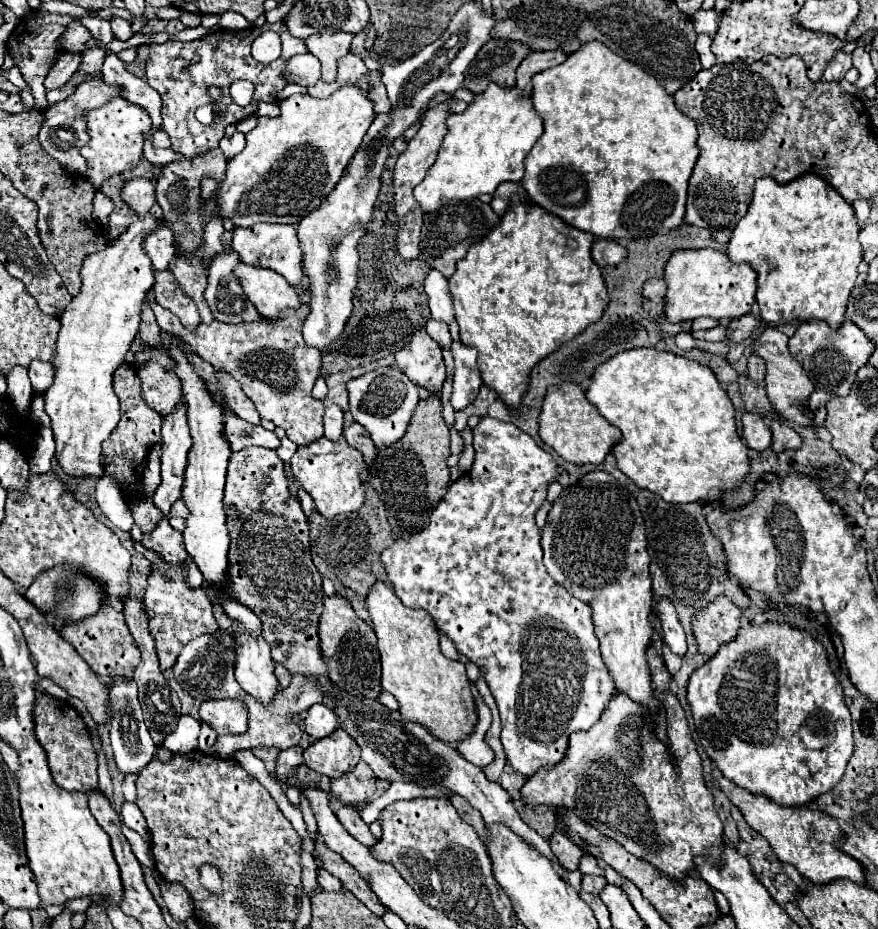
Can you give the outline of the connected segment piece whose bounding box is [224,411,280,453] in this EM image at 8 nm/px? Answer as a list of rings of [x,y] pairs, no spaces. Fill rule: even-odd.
[[[232,411],[224,413],[224,437],[228,439],[230,449],[234,453],[252,445],[260,445],[268,449],[276,449],[280,445],[280,439],[276,437],[274,431],[268,431],[262,425],[250,425]]]

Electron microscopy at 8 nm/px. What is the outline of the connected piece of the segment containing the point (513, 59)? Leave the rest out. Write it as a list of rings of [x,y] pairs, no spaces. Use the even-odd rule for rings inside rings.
[[[500,39],[488,41],[468,65],[464,87],[474,95],[484,93],[490,83],[512,87],[516,83],[516,67],[526,55],[528,47],[520,47],[520,43],[508,43]]]

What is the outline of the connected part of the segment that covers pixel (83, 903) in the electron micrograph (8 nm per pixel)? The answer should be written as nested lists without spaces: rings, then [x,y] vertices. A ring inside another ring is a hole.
[[[89,897],[75,898],[66,901],[64,903],[64,908],[72,911],[73,913],[84,913],[92,903],[93,902]]]

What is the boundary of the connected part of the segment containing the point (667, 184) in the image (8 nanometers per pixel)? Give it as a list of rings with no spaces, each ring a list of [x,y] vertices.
[[[592,41],[592,43],[586,43],[584,47],[580,47],[580,51],[574,51],[564,63],[532,77],[532,103],[534,103],[534,111],[544,121],[544,135],[538,139],[538,143],[528,153],[526,173],[522,177],[522,187],[528,191],[528,197],[534,205],[540,205],[542,209],[560,217],[568,225],[572,225],[580,231],[588,231],[602,239],[628,239],[628,241],[644,239],[644,237],[658,235],[660,231],[670,231],[670,229],[682,225],[684,213],[686,213],[688,179],[690,179],[690,173],[692,173],[696,157],[698,157],[698,147],[696,147],[698,133],[696,133],[696,123],[692,123],[684,113],[680,113],[676,109],[674,97],[668,95],[652,75],[638,69],[634,63],[628,63],[620,55],[612,53],[604,43]]]

